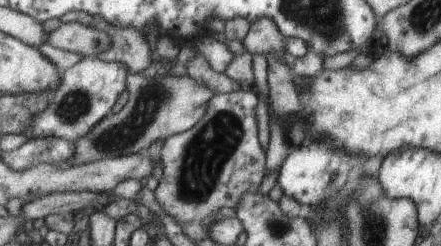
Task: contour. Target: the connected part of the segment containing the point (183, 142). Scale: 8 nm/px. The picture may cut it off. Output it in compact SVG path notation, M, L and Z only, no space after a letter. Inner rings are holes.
M242 89L214 95L206 104L204 116L190 130L174 134L168 142L163 143L160 150L163 175L154 195L162 210L173 217L174 222L180 226L199 225L204 218L208 218L218 210L223 212L234 210L247 193L258 190L258 184L264 176L264 152L260 150L256 140L256 124L254 124L256 102L258 100L252 92L242 92Z

